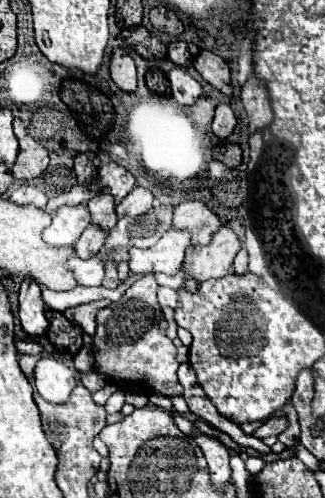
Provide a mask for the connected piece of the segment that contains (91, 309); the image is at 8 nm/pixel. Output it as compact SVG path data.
M102 299L102 301L92 301L92 303L84 303L84 305L78 305L78 307L72 307L72 309L66 309L64 315L68 317L68 321L80 325L88 335L94 335L94 329L96 329L96 313L104 307L108 307L112 301L108 299Z

